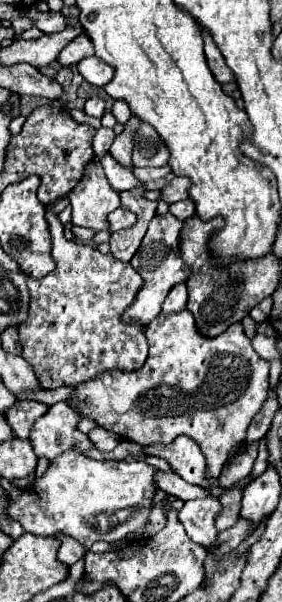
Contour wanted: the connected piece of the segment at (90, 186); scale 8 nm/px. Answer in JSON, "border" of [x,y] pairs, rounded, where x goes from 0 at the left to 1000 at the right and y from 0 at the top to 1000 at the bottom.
{"border":[[[333,262],[319,276],[298,282],[277,309],[241,322],[255,339],[255,372],[319,379],[333,385],[383,382],[383,355],[426,342],[418,319],[390,309],[355,262]]]}

